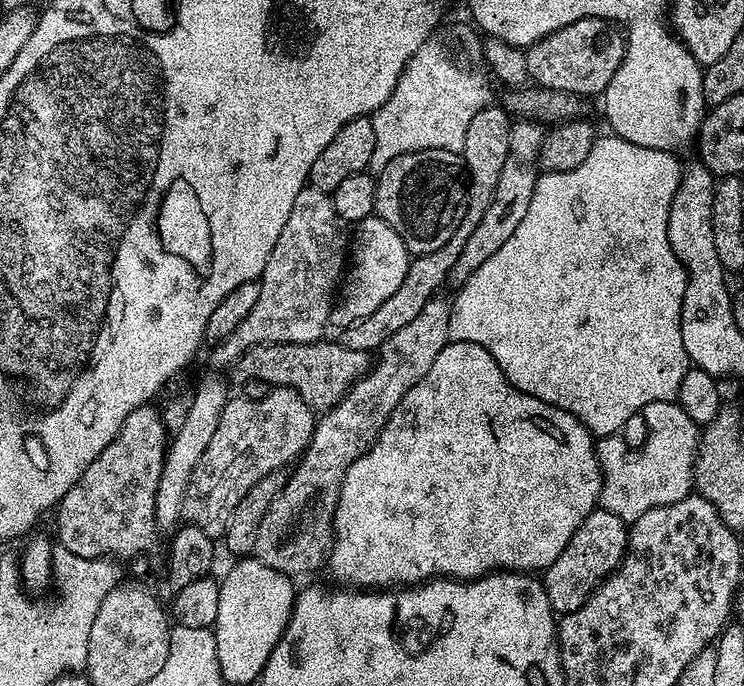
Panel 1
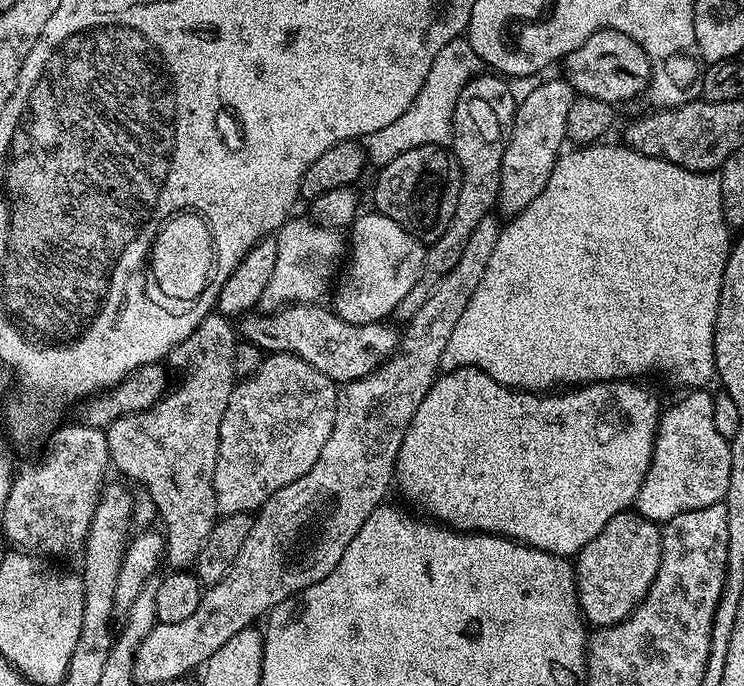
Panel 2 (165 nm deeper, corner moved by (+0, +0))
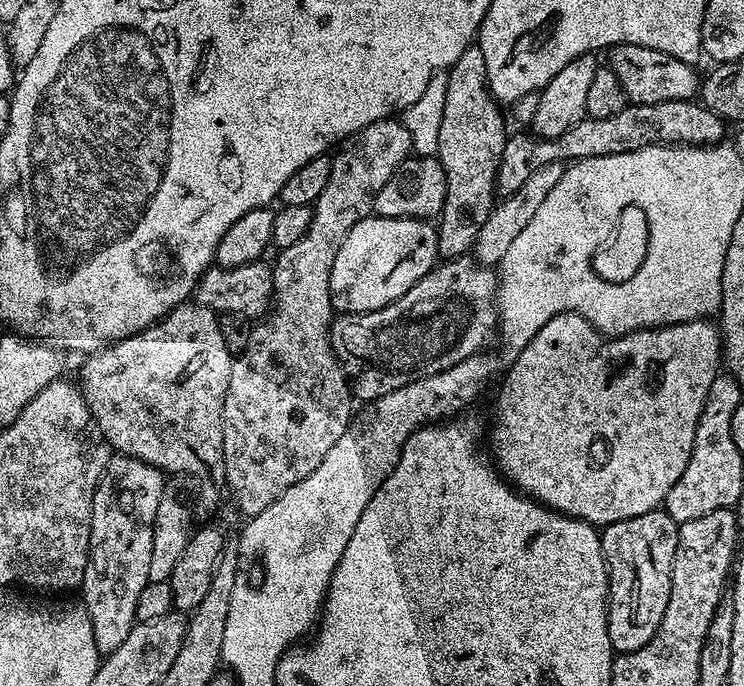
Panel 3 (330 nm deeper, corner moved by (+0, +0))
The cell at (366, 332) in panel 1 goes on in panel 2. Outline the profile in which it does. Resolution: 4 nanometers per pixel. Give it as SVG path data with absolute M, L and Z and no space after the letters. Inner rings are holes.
M496 74L475 76L464 87L462 94L458 94L458 106L454 106L452 143L450 145L450 151L455 156L462 174L458 206L454 206L454 218L450 218L450 226L446 226L446 234L442 234L442 238L438 238L434 243L427 245L422 274L418 278L418 282L414 282L414 290L410 290L410 294L406 294L406 298L402 298L402 302L398 302L394 313L395 319L398 318L401 322L407 322L414 318L414 314L418 314L418 310L422 310L422 305L426 303L426 298L430 298L434 286L438 286L438 282L442 282L442 278L446 278L446 274L450 274L450 270L454 270L458 258L462 258L462 249L465 248L471 232L478 227L478 222L482 222L482 218L489 216L493 209L497 207L500 198L502 154L504 153L504 147L508 144L508 131L510 131L514 122L517 103L508 89L508 80Z

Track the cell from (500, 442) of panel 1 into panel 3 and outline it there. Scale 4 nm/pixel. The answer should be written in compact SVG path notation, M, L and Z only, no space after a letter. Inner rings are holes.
M571 311L563 312L554 318L550 318L550 322L546 322L546 326L542 326L542 330L538 330L538 334L534 334L534 338L530 338L528 345L525 346L522 351L515 353L513 360L516 361L509 366L508 377L501 382L500 393L496 396L496 413L492 416L492 428L490 424L490 436L492 432L492 448L490 447L490 452L494 457L494 463L500 475L503 476L516 491L532 497L532 499L538 501L539 504L544 505L546 508L553 508L555 512L561 512L563 516L571 516L573 520L584 520L588 524L603 526L605 524L613 524L614 522L622 522L626 518L638 518L638 514L657 511L670 494L670 490L674 490L674 482L678 482L678 478L682 478L682 470L686 470L686 466L690 462L690 454L694 450L694 434L698 430L700 415L706 406L706 398L710 394L710 386L714 386L714 378L721 375L722 372L722 341L720 339L719 327L717 327L711 319L695 320L689 324L668 324L664 328L643 328L642 330L631 332L625 336L616 334L611 338L605 338L601 336L596 325L586 322L586 318L582 318Z

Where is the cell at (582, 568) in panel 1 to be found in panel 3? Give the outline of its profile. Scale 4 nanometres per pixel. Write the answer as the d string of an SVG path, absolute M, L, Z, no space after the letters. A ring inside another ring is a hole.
M663 510L603 525L600 541L608 567L608 633L613 653L642 650L654 638L662 614L666 614L666 602L670 602L679 529L680 525Z

